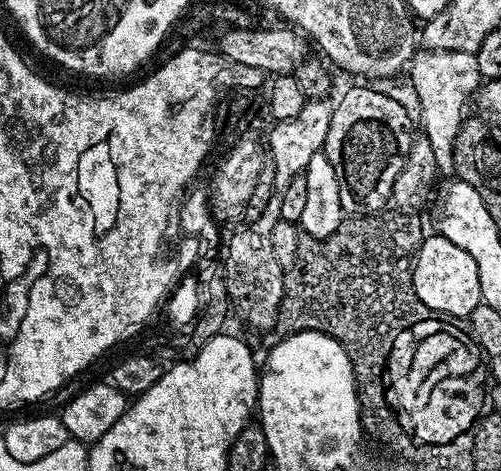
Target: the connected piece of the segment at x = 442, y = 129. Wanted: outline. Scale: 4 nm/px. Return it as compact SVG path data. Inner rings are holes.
M422 50L415 55L409 65L410 80L414 83L414 92L418 95L418 104L422 107L421 135L432 146L436 154L436 166L439 173L454 172L454 143L467 119L466 103L480 87L480 77L473 52L431 52Z

